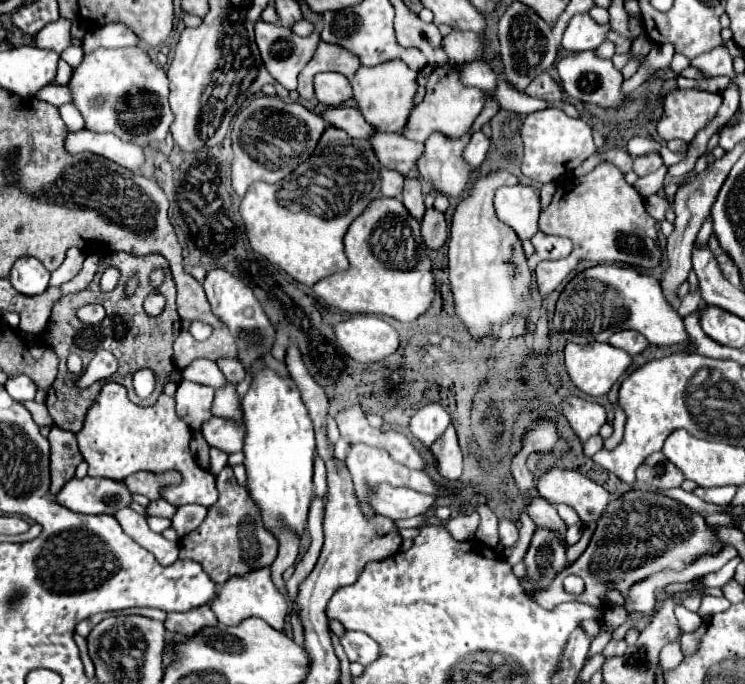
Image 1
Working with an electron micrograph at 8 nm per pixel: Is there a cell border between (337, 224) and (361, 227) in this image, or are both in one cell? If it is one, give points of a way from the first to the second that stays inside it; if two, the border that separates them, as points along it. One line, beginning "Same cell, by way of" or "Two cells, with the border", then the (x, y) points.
Two cells, with the border (323, 277), (328, 277), (337, 271), (349, 268), (349, 260), (344, 250), (345, 235), (351, 223), (368, 210), (368, 206), (375, 199), (381, 196)

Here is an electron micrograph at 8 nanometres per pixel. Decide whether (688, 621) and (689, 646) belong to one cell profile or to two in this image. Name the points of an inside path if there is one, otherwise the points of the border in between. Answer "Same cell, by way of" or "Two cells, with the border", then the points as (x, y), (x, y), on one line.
Two cells, with the border (681, 635), (686, 633), (689, 634), (691, 632), (696, 631), (704, 622)

